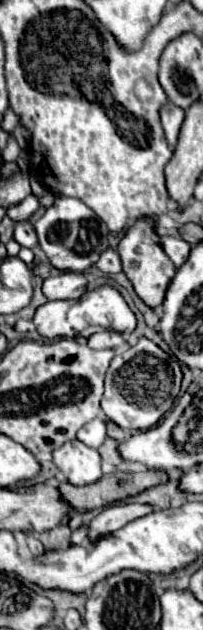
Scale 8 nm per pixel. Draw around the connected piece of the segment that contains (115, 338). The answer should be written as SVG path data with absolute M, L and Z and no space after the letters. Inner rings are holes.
M101 331L87 339L87 345L91 349L115 349L117 351L123 343L125 343L123 333L115 333L115 331Z

